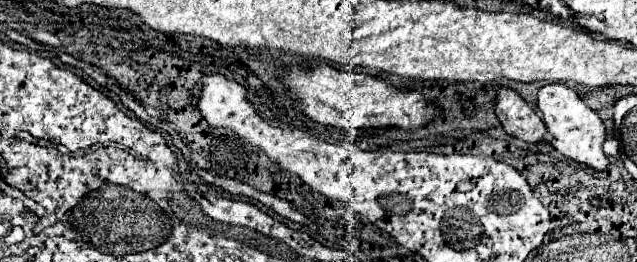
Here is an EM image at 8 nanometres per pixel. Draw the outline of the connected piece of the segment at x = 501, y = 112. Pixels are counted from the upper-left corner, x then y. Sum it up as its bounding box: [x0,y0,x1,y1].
[496,88,546,144]

